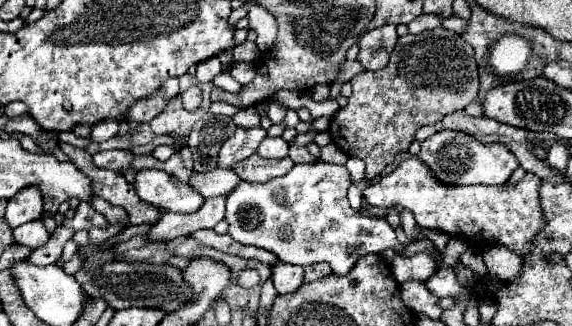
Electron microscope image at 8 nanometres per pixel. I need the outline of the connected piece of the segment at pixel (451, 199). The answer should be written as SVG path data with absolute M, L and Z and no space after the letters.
M413 155L405 159L393 173L381 177L375 185L367 187L363 191L363 197L369 199L371 205L385 207L385 209L401 205L403 209L409 209L415 215L415 221L421 227L435 229L435 231L441 229L449 237L461 237L469 245L477 247L479 251L487 249L489 245L503 245L525 261L527 253L533 251L537 233L541 233L541 229L545 227L545 215L541 213L541 201L539 201L539 187L541 187L541 179L537 179L533 173L525 173L525 177L519 183L503 183L495 187L493 185L443 185L429 173L429 167L425 167L425 163L421 163L421 159Z

